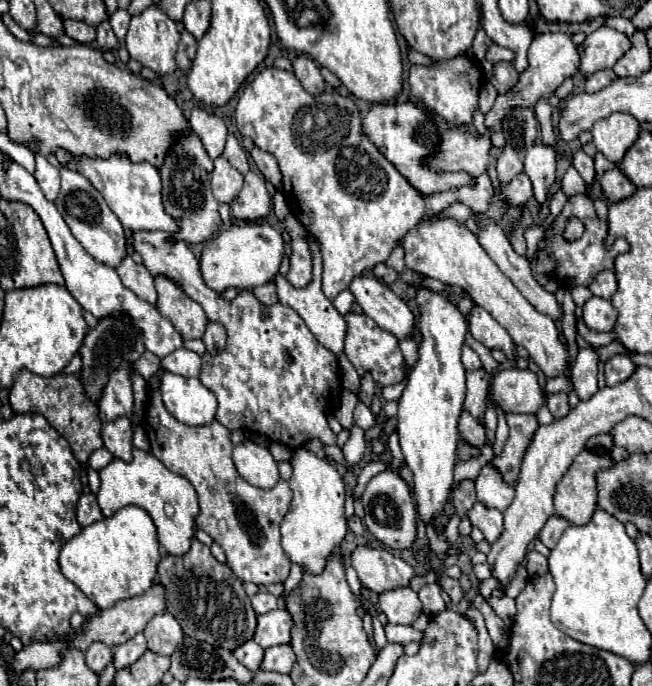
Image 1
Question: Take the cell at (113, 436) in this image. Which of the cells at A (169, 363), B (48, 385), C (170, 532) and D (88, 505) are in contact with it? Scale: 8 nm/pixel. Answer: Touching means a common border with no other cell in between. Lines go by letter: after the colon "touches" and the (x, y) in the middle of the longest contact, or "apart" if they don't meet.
A: apart
B: touches (100, 434)
C: touches (126, 460)
D: apart

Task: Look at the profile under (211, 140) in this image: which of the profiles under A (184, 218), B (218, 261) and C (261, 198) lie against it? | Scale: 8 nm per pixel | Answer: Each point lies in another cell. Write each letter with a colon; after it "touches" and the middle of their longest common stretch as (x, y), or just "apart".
A: touches (202, 143)
B: apart
C: apart

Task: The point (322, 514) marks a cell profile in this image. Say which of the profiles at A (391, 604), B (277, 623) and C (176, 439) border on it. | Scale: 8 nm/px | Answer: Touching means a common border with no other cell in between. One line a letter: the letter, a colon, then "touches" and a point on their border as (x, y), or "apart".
A: apart
B: apart
C: touches (281, 523)

